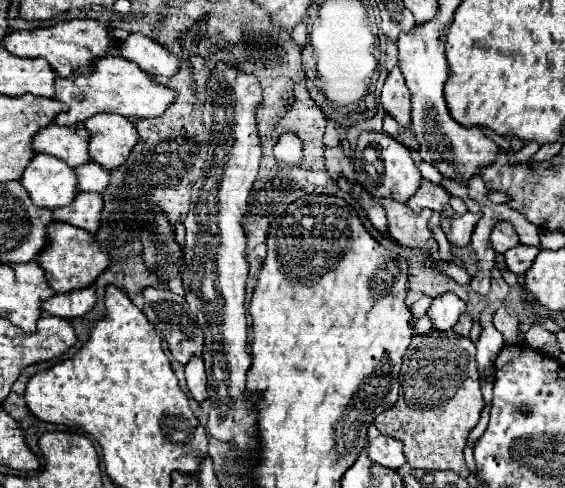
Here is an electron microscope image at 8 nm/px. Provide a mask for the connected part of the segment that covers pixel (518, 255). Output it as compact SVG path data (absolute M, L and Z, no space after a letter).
M520 243L520 245L512 247L512 249L508 249L508 251L504 253L504 257L506 257L506 265L508 265L508 269L510 269L512 273L524 275L524 273L530 269L530 265L532 265L532 261L536 259L538 253L540 253L538 247Z

